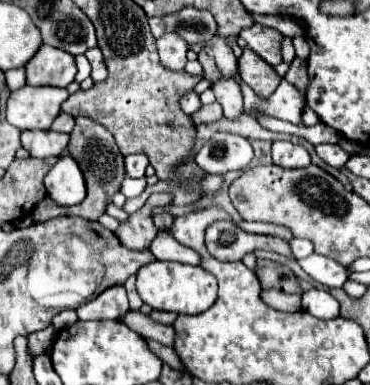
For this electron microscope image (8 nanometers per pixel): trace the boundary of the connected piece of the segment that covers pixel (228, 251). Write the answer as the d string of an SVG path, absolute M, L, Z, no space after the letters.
M217 221L211 227L207 227L205 245L211 257L215 257L217 261L241 261L247 253L253 253L255 249L275 251L283 257L295 259L287 241L245 233L229 221Z

